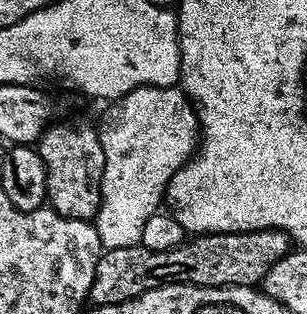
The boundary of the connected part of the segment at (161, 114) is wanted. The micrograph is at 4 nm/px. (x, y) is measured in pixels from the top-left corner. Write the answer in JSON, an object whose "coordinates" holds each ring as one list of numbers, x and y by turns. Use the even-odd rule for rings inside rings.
{"coordinates":[[182,87,134,88,116,104,119,105,112,110,107,125,99,132,105,150,105,174,99,213,93,223,104,249,124,248,142,241,145,222,160,211,173,174,194,156,201,135,195,106]]}

